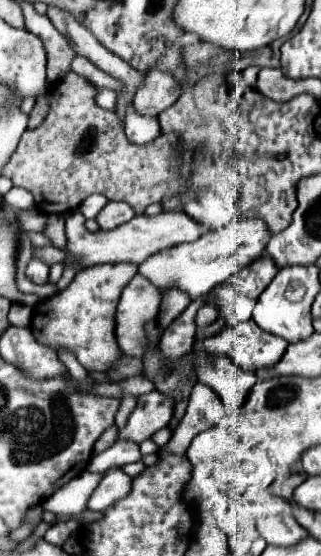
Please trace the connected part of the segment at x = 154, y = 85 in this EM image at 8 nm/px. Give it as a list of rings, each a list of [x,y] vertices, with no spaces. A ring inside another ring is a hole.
[[[152,69],[150,73],[144,75],[144,81],[134,95],[134,107],[142,115],[156,117],[172,103],[176,103],[180,93],[182,93],[182,87],[174,77],[170,77],[170,73]]]

